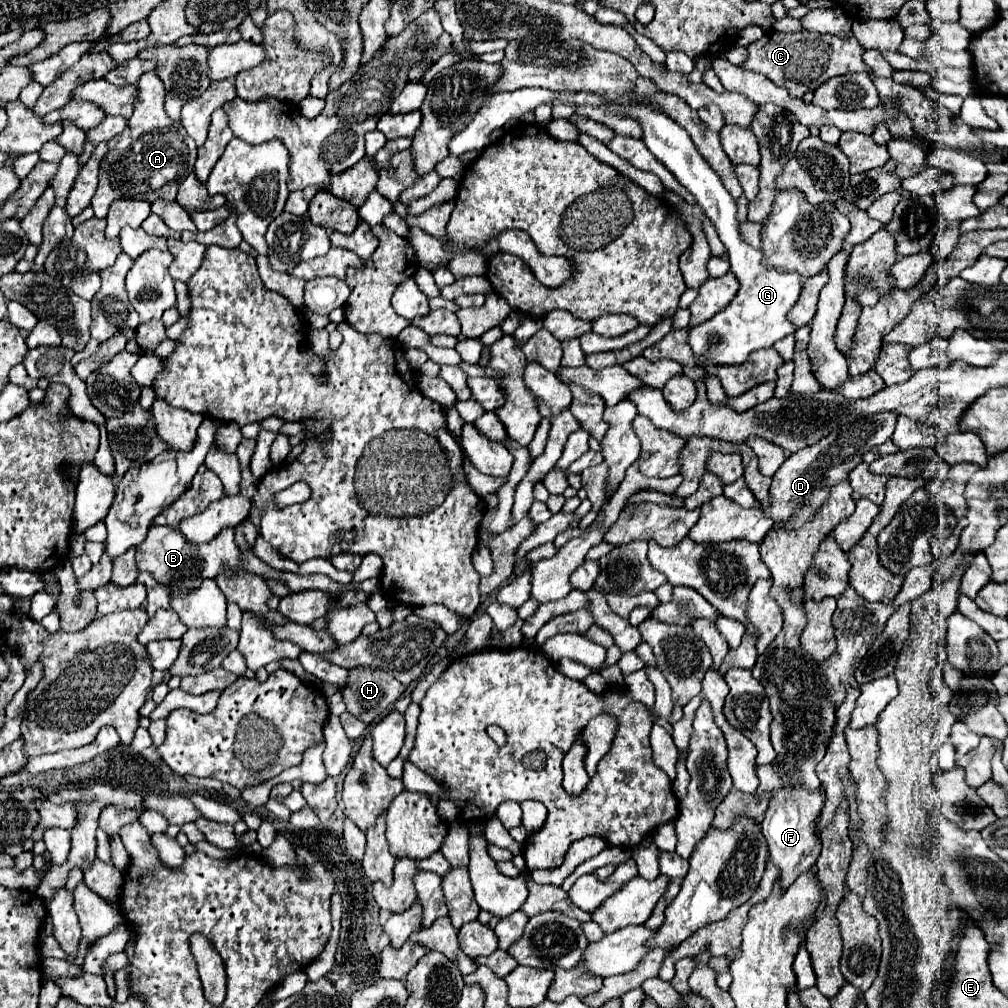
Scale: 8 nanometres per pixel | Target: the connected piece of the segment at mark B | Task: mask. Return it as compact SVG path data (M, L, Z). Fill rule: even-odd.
M152 525L144 543L140 543L140 547L136 547L136 567L138 567L138 571L152 573L152 577L158 583L168 587L170 595L174 595L176 589L180 593L198 589L204 579L208 579L208 577L214 579L220 573L220 567L224 567L224 563L228 563L230 567L240 567L238 557L240 555L238 555L238 547L234 543L234 529L232 527L224 529L214 541L210 541L206 545L192 545L176 529Z

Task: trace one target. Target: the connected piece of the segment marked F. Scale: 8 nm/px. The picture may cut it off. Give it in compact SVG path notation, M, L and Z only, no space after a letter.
M794 785L794 787L780 787L766 809L766 817L762 821L762 833L766 837L768 843L768 851L770 851L770 859L780 867L780 881L782 887L788 887L790 883L794 883L794 879L798 879L804 871L808 871L818 855L820 855L820 843L816 837L816 817L820 815L824 807L824 791L822 787L816 791L810 791L802 785Z

